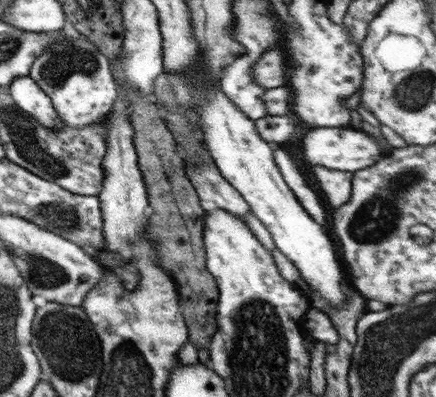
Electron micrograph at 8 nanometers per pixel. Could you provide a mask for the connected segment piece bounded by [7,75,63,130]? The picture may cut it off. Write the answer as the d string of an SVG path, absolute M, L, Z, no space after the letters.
M30 75L14 79L7 89L13 101L46 128L59 130L63 126L51 98Z

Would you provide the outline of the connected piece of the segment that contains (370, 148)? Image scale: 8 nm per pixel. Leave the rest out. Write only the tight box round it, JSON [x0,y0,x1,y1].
[302,127,384,172]

